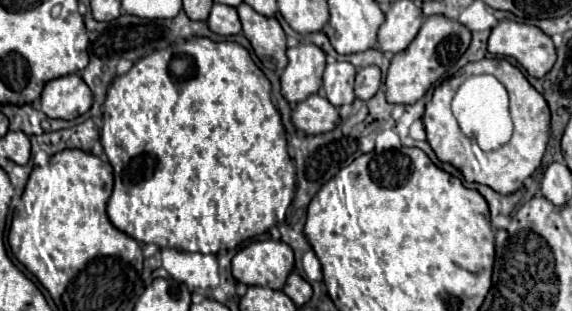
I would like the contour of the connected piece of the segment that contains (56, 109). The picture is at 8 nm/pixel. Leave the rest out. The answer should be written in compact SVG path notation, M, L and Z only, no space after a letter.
M65 75L45 85L41 111L51 119L73 121L91 109L91 91L79 75Z

